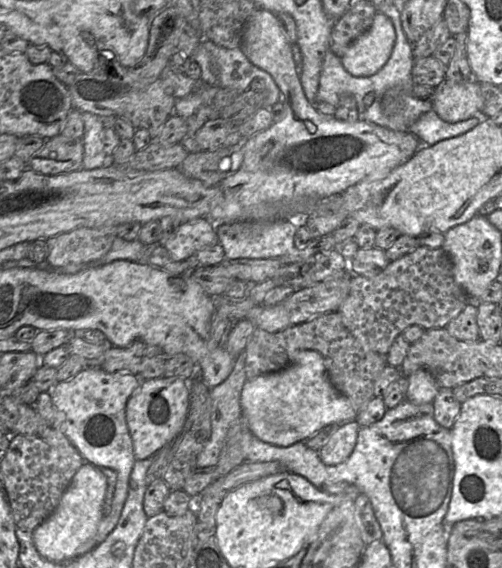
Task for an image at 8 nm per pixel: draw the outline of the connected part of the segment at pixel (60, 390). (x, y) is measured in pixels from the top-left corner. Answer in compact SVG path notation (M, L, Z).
M88 367L72 379L57 383L46 391L62 420L62 431L85 462L99 468L110 468L117 473L111 510L97 527L96 545L102 543L116 527L128 495L129 479L136 458L126 421L126 405L140 384L138 376L129 372L109 373L100 367Z

